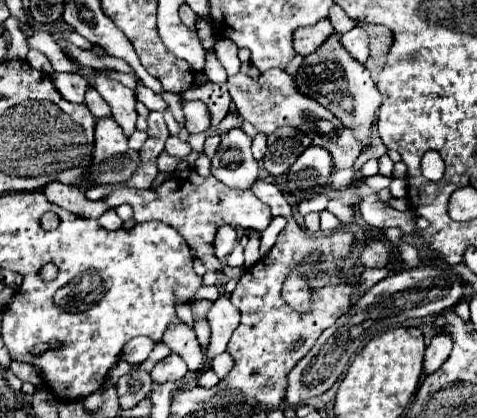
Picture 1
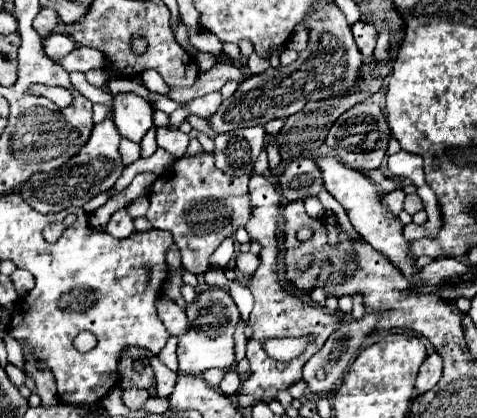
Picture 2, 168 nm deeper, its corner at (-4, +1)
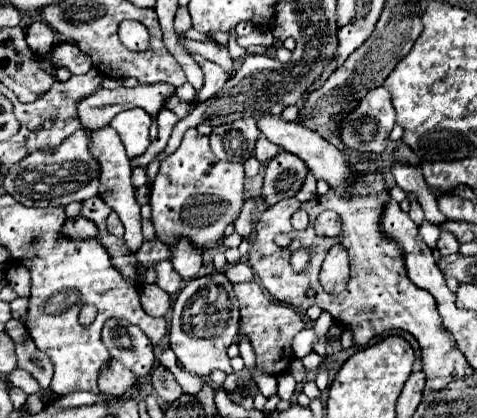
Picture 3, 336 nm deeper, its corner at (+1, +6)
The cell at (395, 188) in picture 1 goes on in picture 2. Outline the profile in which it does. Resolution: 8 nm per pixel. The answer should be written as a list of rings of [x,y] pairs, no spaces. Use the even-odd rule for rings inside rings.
[[[394,189],[394,191],[386,193],[386,195],[382,195],[382,201],[384,201],[388,213],[392,213],[396,217],[402,211],[402,205],[404,205],[404,191],[402,189]]]

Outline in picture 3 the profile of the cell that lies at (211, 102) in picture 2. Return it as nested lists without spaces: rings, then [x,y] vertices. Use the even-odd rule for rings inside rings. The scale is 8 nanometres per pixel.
[[[193,56],[193,58],[199,62],[199,66],[205,72],[205,84],[199,92],[199,102],[203,102],[209,100],[219,88],[223,88],[223,84],[229,80],[229,72],[217,64],[211,64],[209,60],[203,60],[201,56]]]

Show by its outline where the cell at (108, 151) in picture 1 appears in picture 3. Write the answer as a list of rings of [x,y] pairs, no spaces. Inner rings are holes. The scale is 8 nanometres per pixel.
[[[75,132],[67,136],[55,150],[47,152],[33,152],[25,156],[11,172],[5,172],[3,188],[23,206],[49,206],[49,204],[69,204],[69,202],[83,202],[91,196],[97,196],[99,186],[99,162],[89,154],[87,142],[91,132]]]

